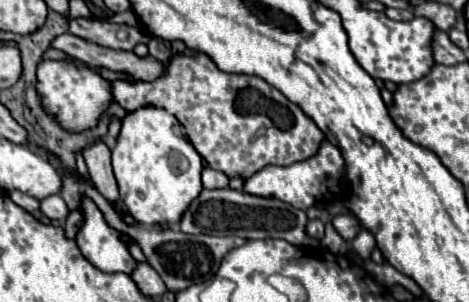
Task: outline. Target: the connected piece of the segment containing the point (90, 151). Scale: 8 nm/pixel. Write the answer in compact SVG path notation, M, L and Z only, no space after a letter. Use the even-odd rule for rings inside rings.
M98 138L96 142L92 142L90 146L86 146L82 150L82 156L86 160L88 166L88 174L96 186L96 190L112 204L116 204L118 210L122 210L120 204L120 196L118 196L118 186L112 174L112 166L110 166L110 148L106 146L106 142L102 138Z

